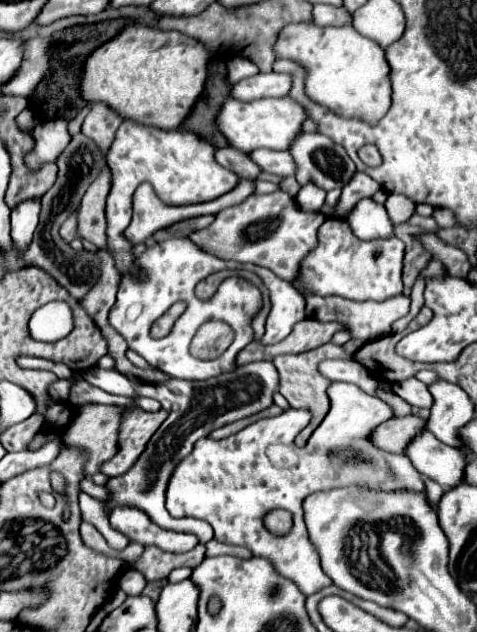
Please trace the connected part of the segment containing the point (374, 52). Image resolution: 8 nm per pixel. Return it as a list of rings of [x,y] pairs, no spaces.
[[[314,22],[288,24],[280,32],[274,50],[280,58],[296,60],[308,70],[308,96],[336,114],[346,118],[364,118],[366,122],[376,124],[390,108],[390,70],[384,50],[370,38],[358,34],[354,26],[322,28]]]

